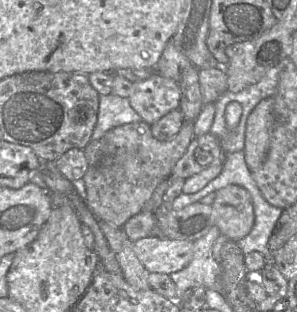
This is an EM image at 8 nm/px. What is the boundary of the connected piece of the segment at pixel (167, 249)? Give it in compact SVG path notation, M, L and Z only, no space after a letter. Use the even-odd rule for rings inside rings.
M152 234L133 242L133 251L149 273L170 275L191 262L194 241L168 239Z

